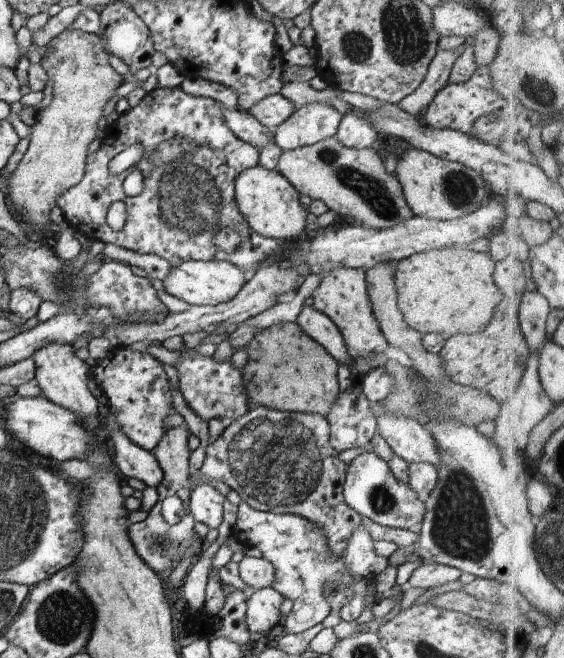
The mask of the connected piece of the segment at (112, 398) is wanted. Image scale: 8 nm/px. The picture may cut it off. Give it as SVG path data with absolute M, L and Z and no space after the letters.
M112 348L110 354L90 367L93 378L108 398L109 413L115 416L123 434L133 444L153 451L168 428L162 426L164 418L173 412L172 391L163 364L148 352L133 352L128 348Z

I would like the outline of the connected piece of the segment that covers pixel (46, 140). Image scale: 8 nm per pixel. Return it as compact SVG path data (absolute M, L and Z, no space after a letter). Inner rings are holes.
M67 29L65 32L62 32L60 35L56 35L52 38L51 42L42 49L42 60L40 62L43 70L46 72L48 81L52 81L52 96L54 97L50 106L46 106L45 109L39 111L38 118L35 120L36 125L31 127L30 140L29 140L29 148L27 149L26 154L22 158L22 161L18 164L14 173L9 177L8 182L6 183L5 194L8 202L8 207L10 207L10 212L12 212L12 216L16 218L19 224L30 234L34 234L35 239L40 239L43 237L47 238L48 234L51 234L55 229L53 225L50 214L52 209L57 206L58 198L62 193L66 192L70 188L76 187L84 177L85 174L85 161L87 160L87 150L90 143L94 141L98 136L98 128L97 122L103 116L102 112L107 102L115 96L116 90L122 85L124 82L124 78L120 74L117 74L110 65L109 62L109 52L103 48L101 44L100 38L96 33L86 33L82 30L71 30Z

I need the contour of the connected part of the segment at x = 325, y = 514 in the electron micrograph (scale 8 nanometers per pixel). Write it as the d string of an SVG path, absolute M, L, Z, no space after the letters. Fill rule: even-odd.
M251 407L247 414L233 421L224 433L207 448L207 460L198 472L199 485L223 482L240 495L248 507L256 511L291 513L318 524L324 532L328 547L335 557L342 557L353 531L363 518L348 507L343 496L347 465L330 445L331 429L326 418L311 413L278 411L267 407Z

